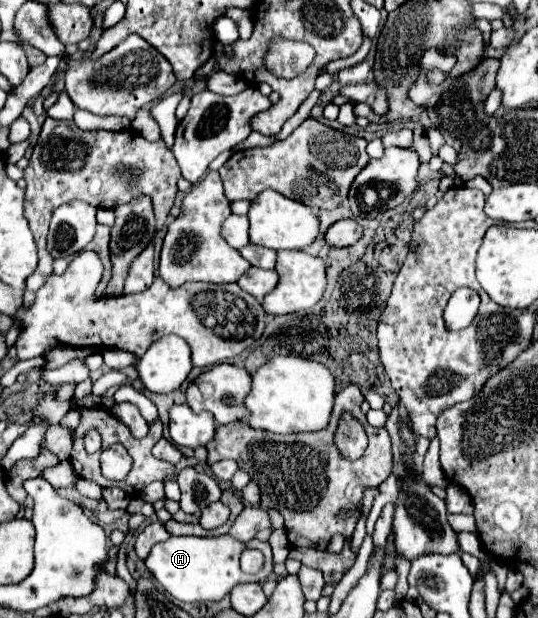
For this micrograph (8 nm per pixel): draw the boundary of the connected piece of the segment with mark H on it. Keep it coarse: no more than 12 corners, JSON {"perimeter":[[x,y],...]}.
{"perimeter":[[171,536],[145,566],[181,602],[221,600],[241,582],[273,572],[271,544],[261,572],[239,568],[243,544]]}

